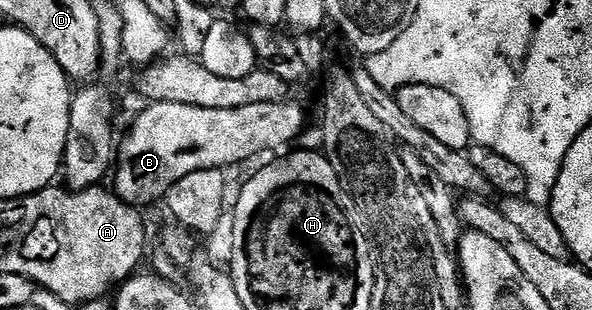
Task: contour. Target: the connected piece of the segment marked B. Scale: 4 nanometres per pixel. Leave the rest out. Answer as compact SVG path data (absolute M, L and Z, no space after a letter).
M288 98L285 100L278 100L277 102L257 102L253 106L241 106L237 110L209 110L202 108L196 104L182 104L181 102L161 102L156 104L154 102L146 105L147 109L140 114L135 120L135 125L132 126L128 132L127 137L122 137L121 143L117 148L117 159L113 165L113 180L115 176L115 185L113 191L116 196L119 196L124 203L130 206L144 206L143 204L151 204L154 200L162 201L170 188L177 182L181 182L181 178L185 178L185 174L193 174L197 170L213 170L214 168L220 170L228 170L234 164L243 164L246 160L251 160L254 156L259 156L262 152L271 152L274 148L283 148L286 144L294 145L299 136L302 135L304 129L308 127L307 116L303 113L303 108L299 104L294 104L294 99Z

